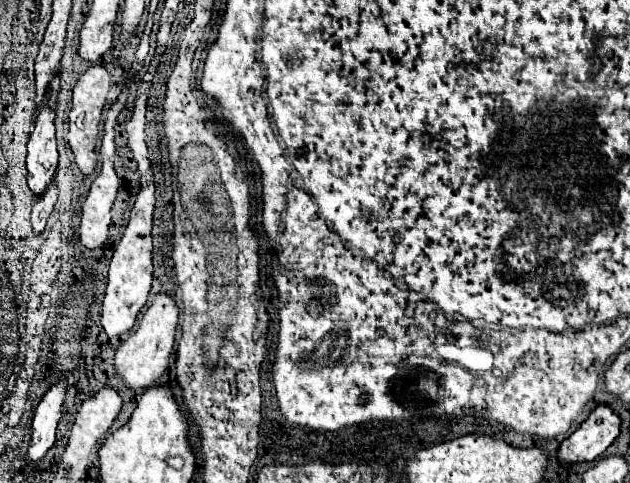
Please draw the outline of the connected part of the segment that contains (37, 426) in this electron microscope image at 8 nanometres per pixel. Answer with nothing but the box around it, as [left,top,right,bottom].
[25,378,67,462]

